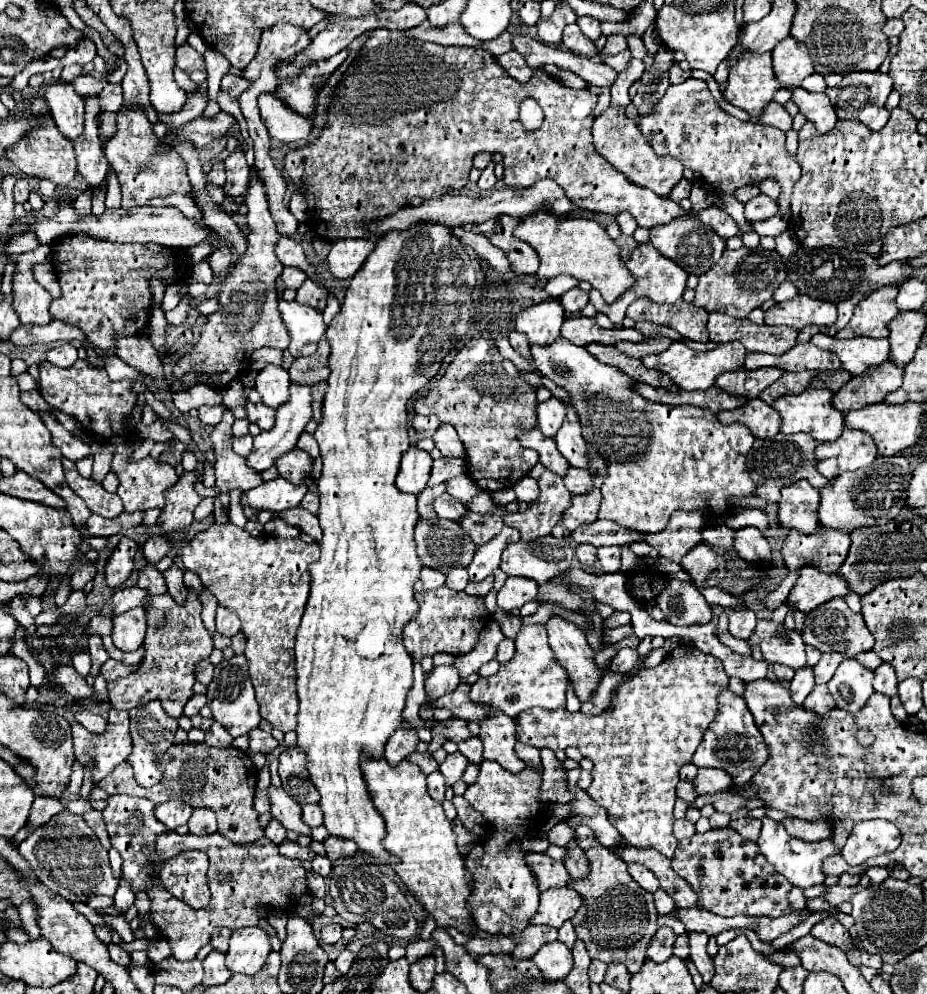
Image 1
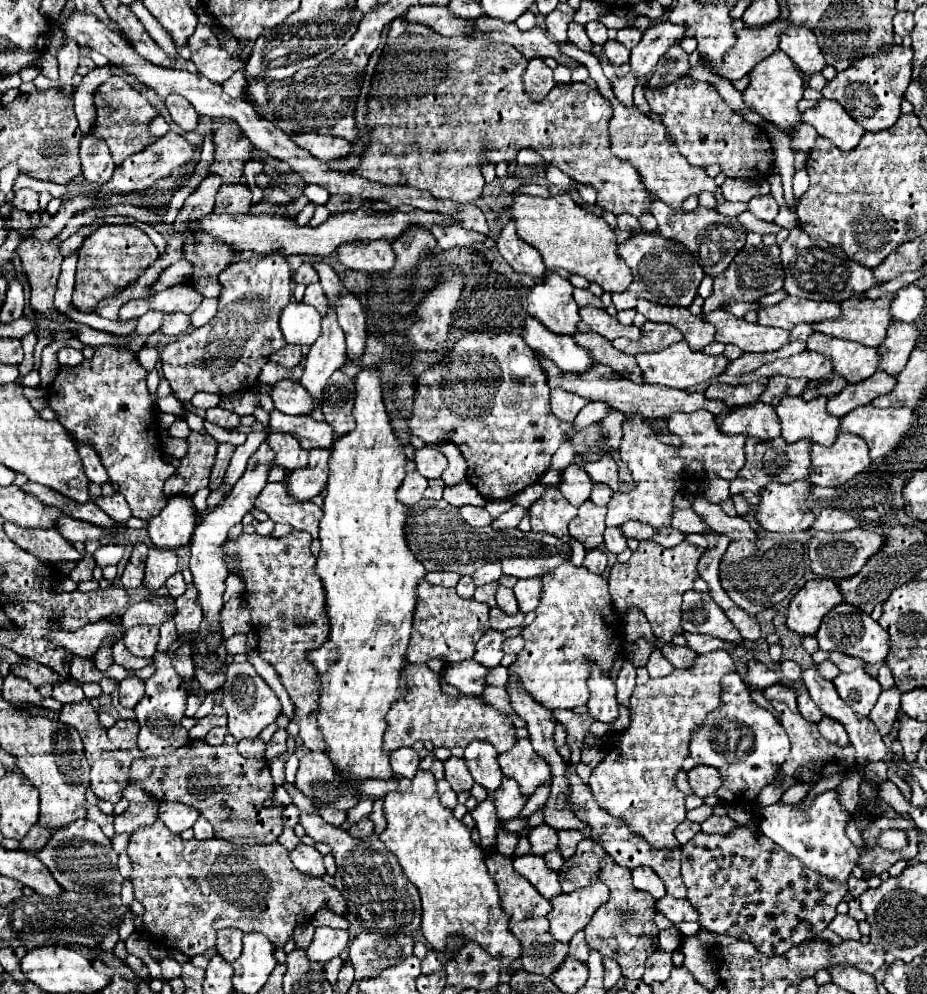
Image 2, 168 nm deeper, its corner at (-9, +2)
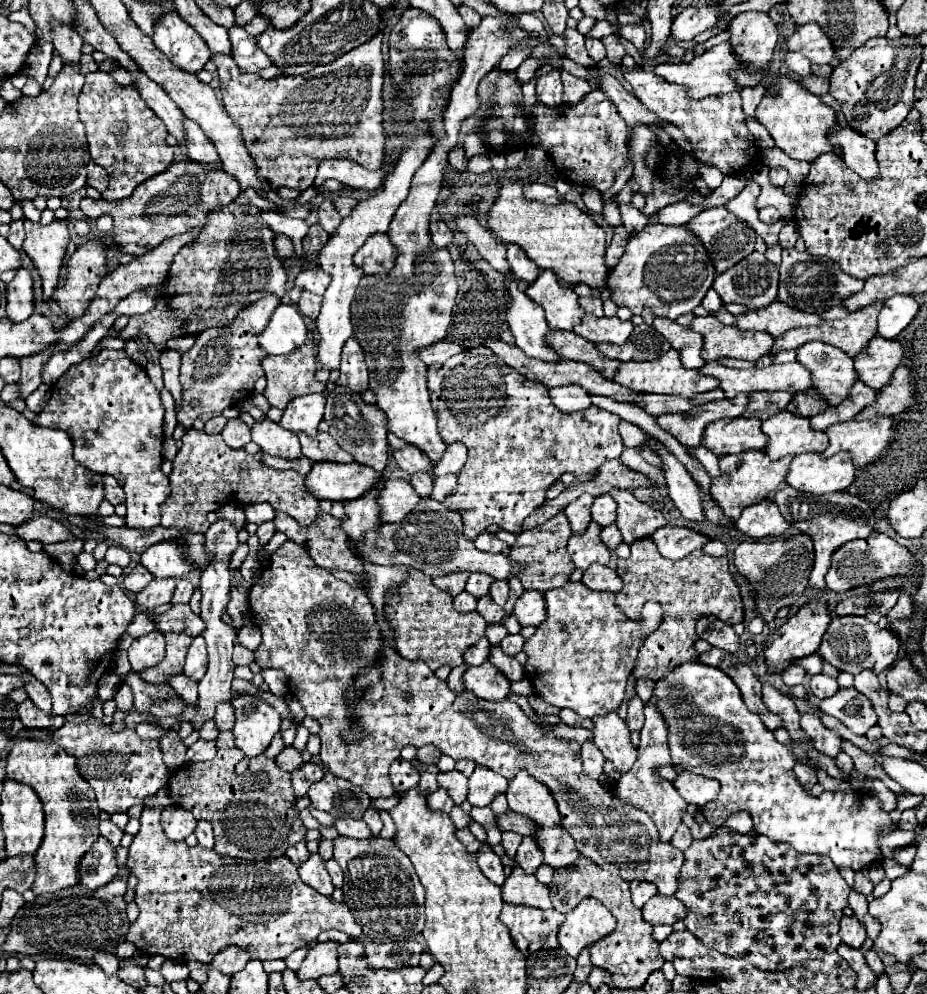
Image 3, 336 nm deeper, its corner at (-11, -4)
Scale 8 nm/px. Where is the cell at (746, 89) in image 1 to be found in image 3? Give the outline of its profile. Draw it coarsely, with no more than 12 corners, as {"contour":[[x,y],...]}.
{"contour":[[778,77],[756,119],[788,157],[836,153],[836,111]]}

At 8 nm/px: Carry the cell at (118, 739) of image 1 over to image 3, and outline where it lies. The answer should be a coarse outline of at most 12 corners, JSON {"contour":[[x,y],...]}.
{"contour":[[66,721],[76,757],[100,811],[126,813],[168,781],[160,739]]}

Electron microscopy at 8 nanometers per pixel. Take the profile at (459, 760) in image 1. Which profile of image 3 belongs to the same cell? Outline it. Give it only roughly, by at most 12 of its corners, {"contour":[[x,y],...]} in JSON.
{"contour":[[460,771],[438,773],[438,785],[446,789],[454,805],[468,795],[468,779]]}

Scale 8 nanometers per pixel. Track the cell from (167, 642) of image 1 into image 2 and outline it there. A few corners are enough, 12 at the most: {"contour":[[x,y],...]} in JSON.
{"contour":[[138,677],[120,681],[120,703],[134,709],[146,683]]}

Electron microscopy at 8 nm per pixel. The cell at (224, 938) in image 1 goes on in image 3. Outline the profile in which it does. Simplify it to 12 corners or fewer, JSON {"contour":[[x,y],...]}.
{"contour":[[232,945],[220,951],[210,965],[222,973],[242,971],[250,955]]}

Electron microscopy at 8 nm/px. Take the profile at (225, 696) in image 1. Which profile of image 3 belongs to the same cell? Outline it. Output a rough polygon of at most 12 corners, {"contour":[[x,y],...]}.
{"contour":[[242,695],[236,747],[246,759],[262,755],[280,731],[280,713],[264,699]]}

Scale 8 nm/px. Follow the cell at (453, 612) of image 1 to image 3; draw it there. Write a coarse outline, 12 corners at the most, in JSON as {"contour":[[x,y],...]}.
{"contour":[[416,569],[384,607],[398,653],[432,671],[484,637]]}

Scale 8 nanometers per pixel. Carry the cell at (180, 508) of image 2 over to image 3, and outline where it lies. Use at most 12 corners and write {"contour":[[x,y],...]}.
{"contour":[[162,541],[140,563],[158,579],[180,579],[192,565],[178,543]]}

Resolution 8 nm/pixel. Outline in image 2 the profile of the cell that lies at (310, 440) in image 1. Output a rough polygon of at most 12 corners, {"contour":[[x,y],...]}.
{"contour":[[312,449],[306,469],[284,485],[296,501],[310,501],[328,479],[328,449]]}

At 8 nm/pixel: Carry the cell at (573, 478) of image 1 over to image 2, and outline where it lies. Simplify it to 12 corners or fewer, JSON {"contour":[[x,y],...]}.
{"contour":[[594,483],[590,501],[606,505],[612,489],[602,483]]}

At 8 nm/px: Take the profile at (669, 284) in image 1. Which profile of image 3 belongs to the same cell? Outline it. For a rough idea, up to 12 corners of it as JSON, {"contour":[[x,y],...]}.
{"contour":[[684,225],[630,237],[608,289],[618,307],[676,319],[716,271]]}

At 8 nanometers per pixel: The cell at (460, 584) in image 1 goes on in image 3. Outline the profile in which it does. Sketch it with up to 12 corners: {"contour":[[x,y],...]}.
{"contour":[[462,591],[454,597],[460,613],[476,611],[476,599]]}

